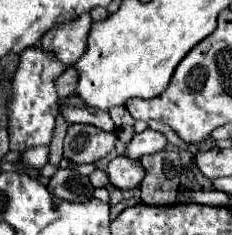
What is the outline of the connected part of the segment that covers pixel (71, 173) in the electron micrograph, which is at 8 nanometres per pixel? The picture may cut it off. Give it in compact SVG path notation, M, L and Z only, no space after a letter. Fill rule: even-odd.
M58 168L58 172L50 178L48 188L54 192L54 196L70 202L86 202L94 198L94 186L90 184L88 176L82 176L72 168Z

